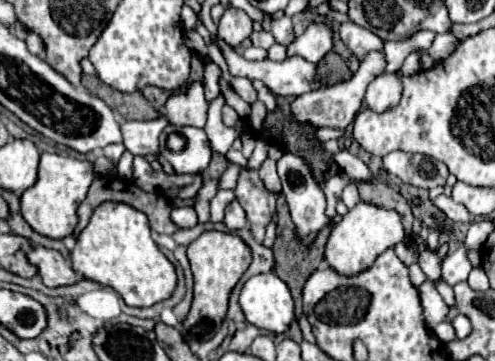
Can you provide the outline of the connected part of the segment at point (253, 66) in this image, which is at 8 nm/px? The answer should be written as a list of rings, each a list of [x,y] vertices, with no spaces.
[[[210,36],[212,42],[222,50],[224,58],[226,58],[226,64],[228,64],[228,70],[230,70],[230,76],[246,76],[250,80],[262,80],[270,92],[278,94],[278,96],[300,96],[304,92],[310,92],[310,90],[318,90],[322,84],[320,80],[316,78],[316,64],[312,62],[306,62],[304,58],[286,58],[284,62],[272,62],[272,60],[262,60],[262,62],[248,62],[246,58],[242,58],[238,52],[234,52],[234,48],[230,48],[220,36]]]

